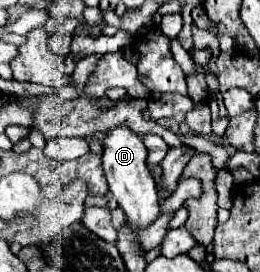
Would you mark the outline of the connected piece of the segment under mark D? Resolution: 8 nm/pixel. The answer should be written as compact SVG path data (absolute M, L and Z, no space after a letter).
M117 125L105 133L101 163L109 191L117 199L119 207L125 211L129 223L139 225L139 229L145 229L149 223L153 223L159 217L159 195L155 189L155 179L145 159L147 159L147 149L143 145L143 139L127 125Z

